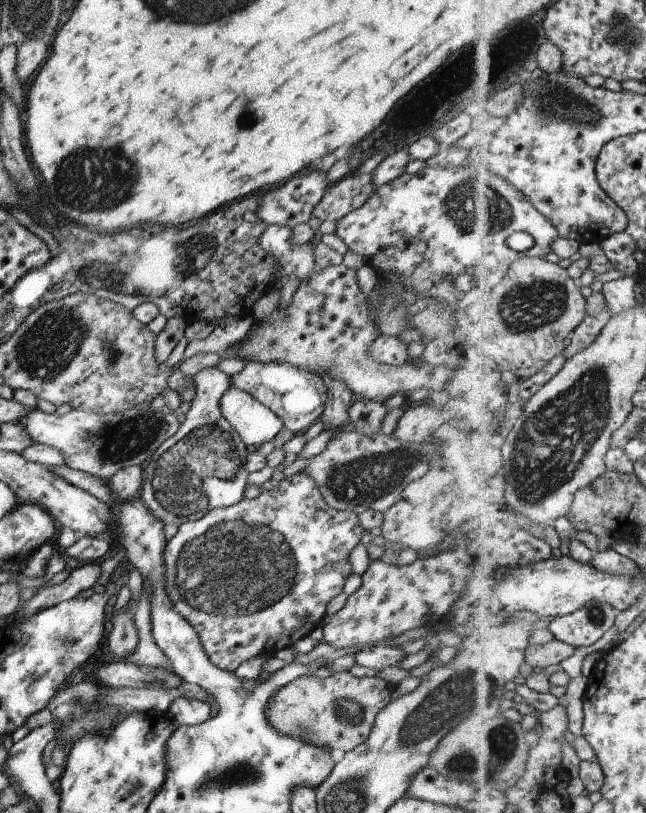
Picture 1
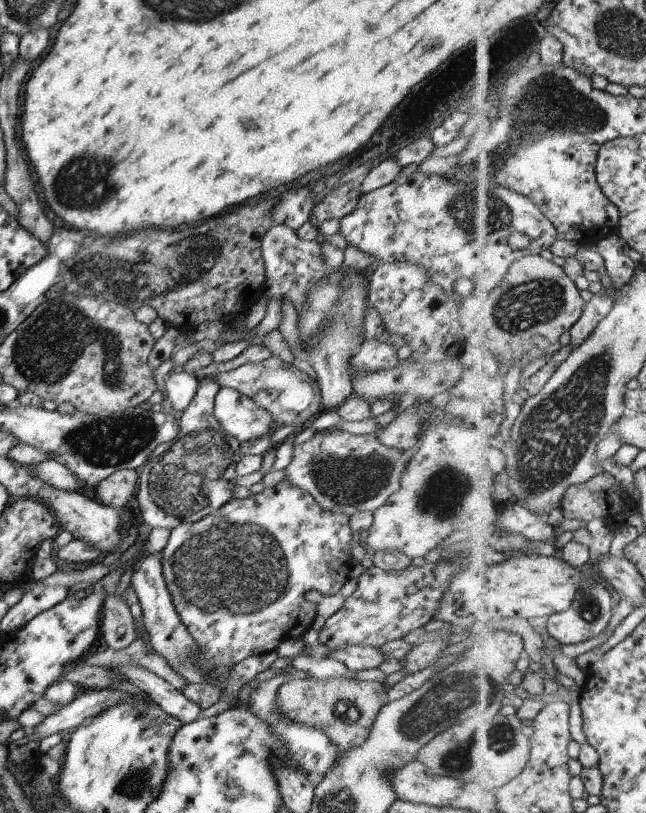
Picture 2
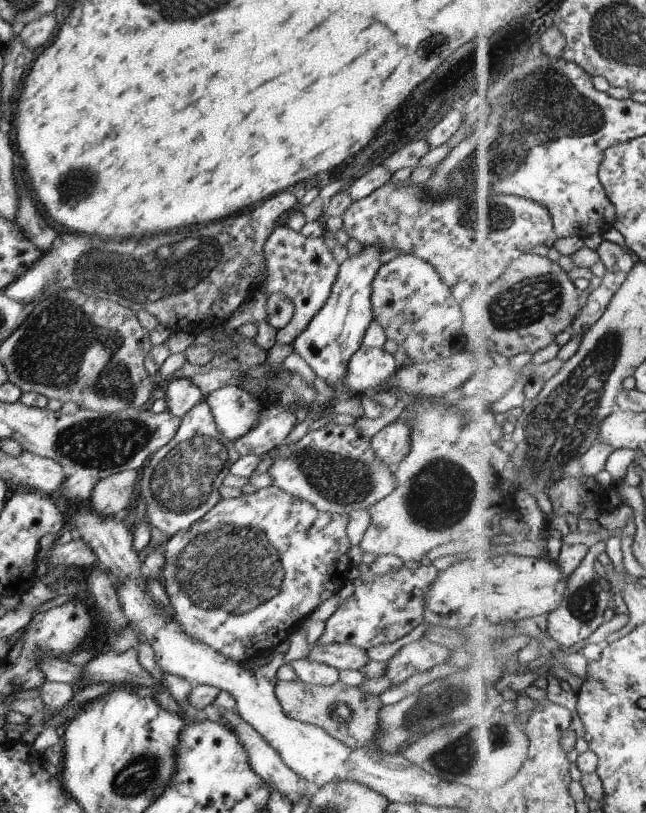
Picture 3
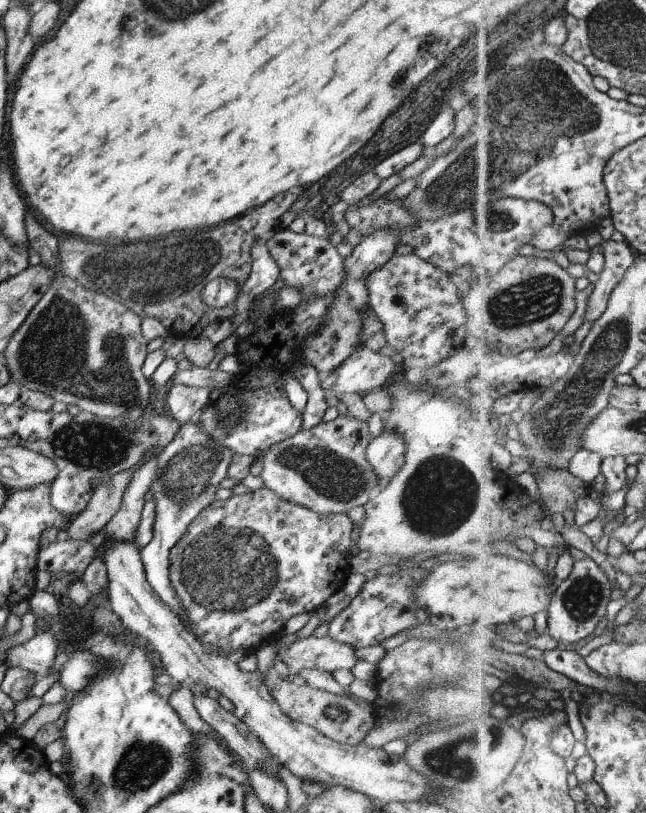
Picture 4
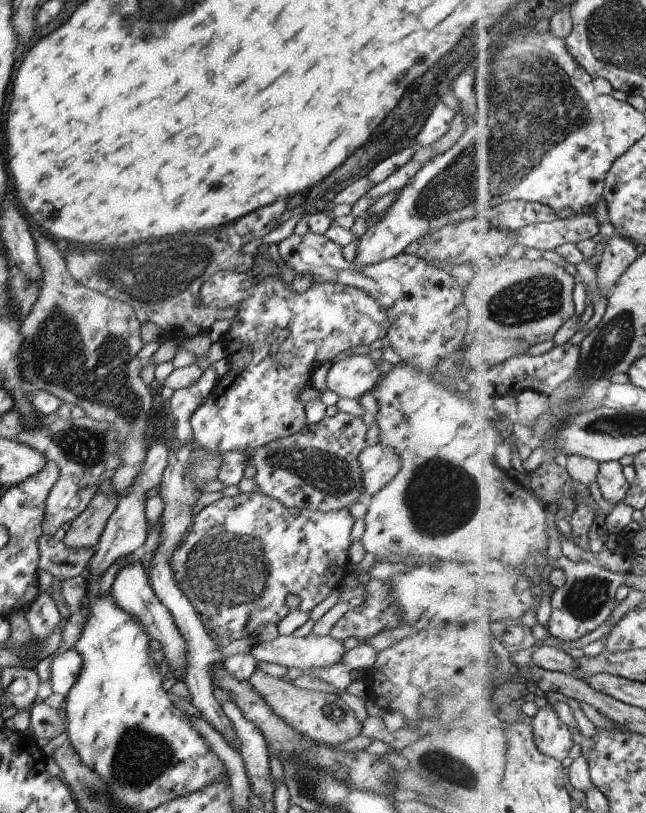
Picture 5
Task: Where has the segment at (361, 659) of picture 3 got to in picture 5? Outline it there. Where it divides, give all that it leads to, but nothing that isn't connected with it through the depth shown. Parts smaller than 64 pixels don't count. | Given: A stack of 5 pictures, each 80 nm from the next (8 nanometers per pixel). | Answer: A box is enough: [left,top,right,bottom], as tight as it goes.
[250,635,345,674]

